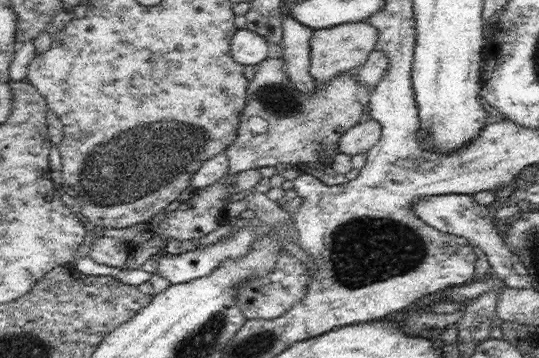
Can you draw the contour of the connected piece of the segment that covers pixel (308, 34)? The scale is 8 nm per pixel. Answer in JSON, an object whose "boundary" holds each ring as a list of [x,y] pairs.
{"boundary":[[[284,16],[283,50],[288,83],[296,87],[304,96],[312,94],[319,86],[310,72],[310,42],[314,30],[298,22],[296,17]]]}

